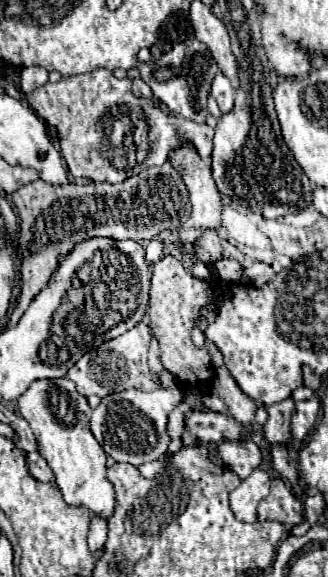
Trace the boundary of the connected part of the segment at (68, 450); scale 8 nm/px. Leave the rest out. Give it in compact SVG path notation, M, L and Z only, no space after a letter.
M68 378L36 380L18 398L18 410L30 424L38 442L38 452L52 468L66 504L86 506L96 516L108 520L116 506L116 490L106 478L106 454L90 432L92 410L88 400L76 390L74 382Z

